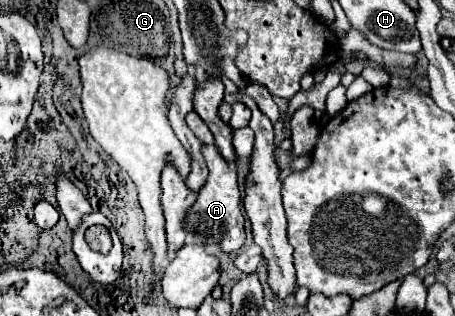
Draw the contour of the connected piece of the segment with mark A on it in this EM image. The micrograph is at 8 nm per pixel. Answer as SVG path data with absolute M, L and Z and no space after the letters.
M204 146L202 154L208 164L208 180L198 192L196 202L192 204L188 216L186 216L186 226L188 230L196 236L196 242L202 244L218 244L222 252L234 252L242 248L246 234L244 234L244 214L242 214L242 196L238 190L238 180L236 172L230 168L230 164L220 156L216 146Z

